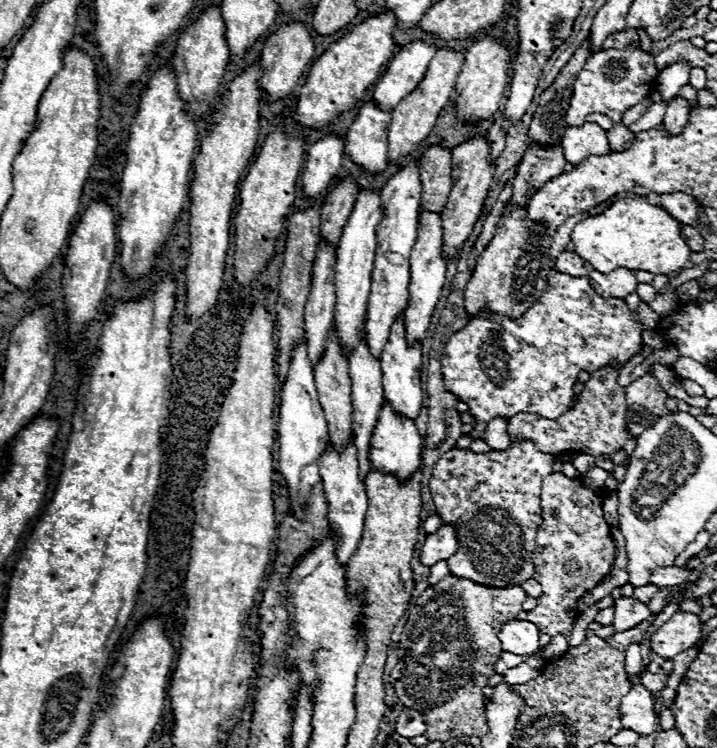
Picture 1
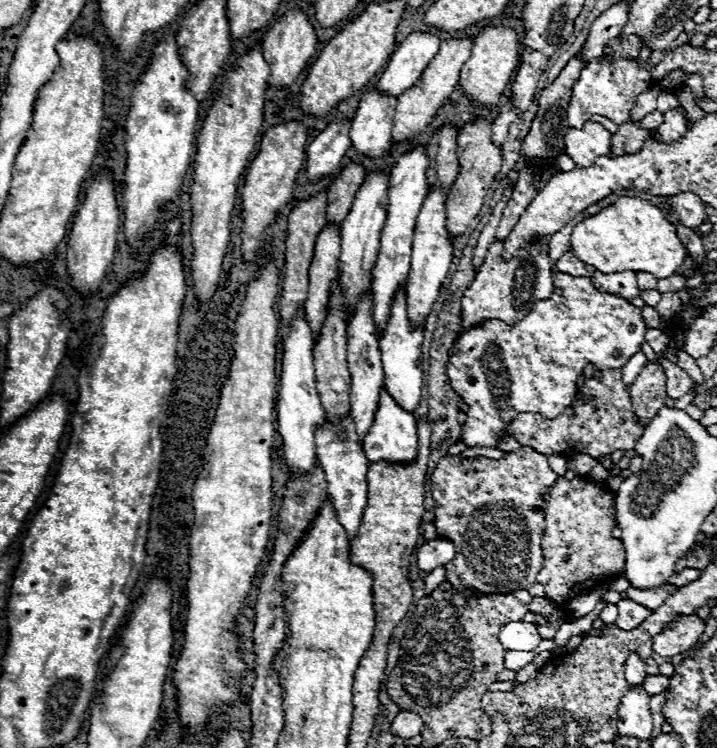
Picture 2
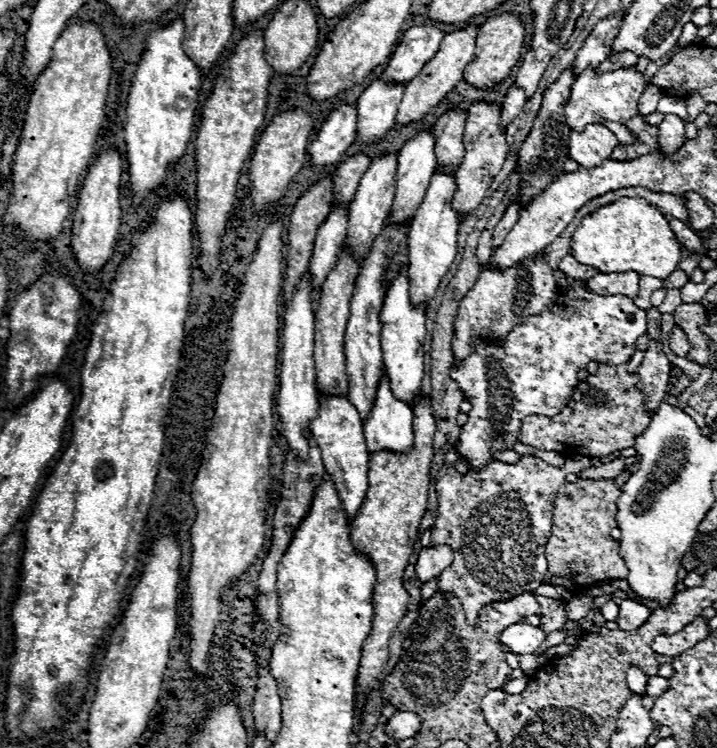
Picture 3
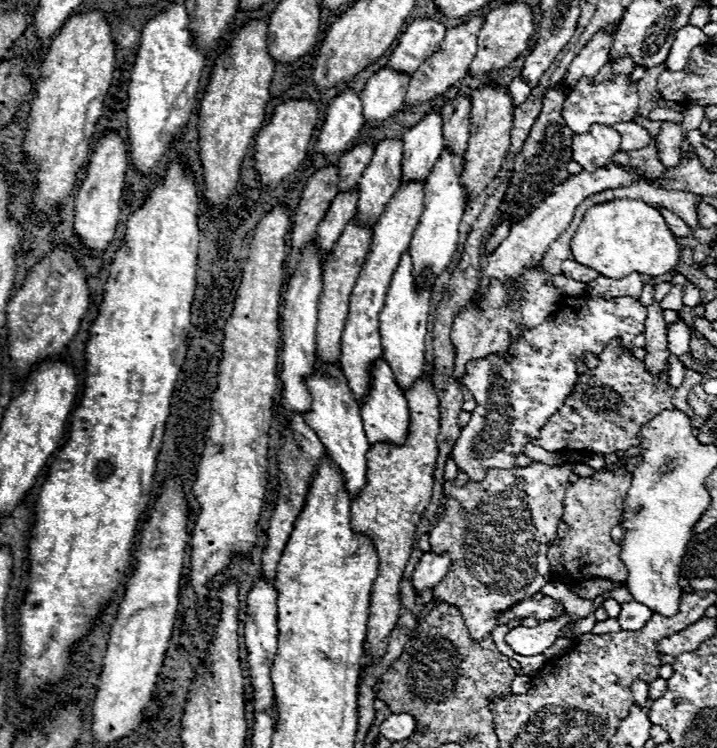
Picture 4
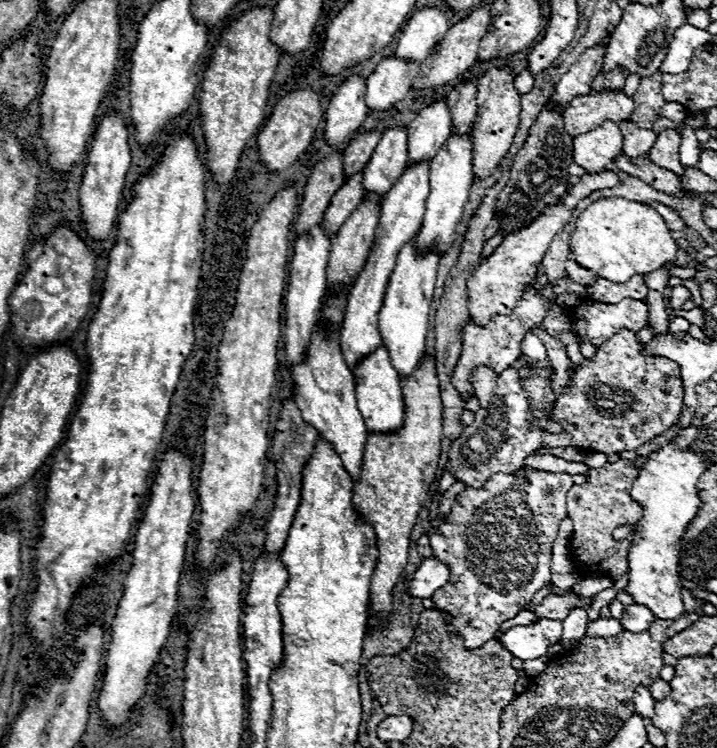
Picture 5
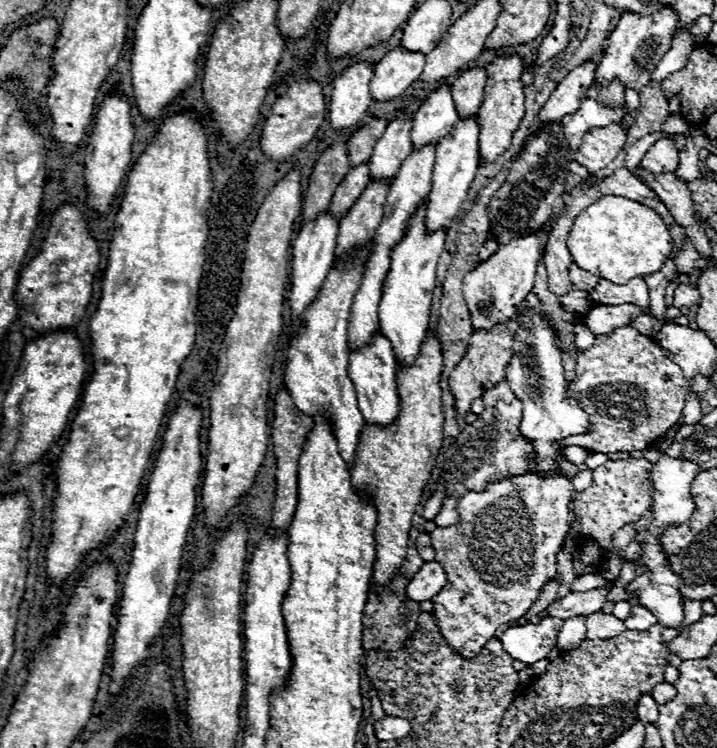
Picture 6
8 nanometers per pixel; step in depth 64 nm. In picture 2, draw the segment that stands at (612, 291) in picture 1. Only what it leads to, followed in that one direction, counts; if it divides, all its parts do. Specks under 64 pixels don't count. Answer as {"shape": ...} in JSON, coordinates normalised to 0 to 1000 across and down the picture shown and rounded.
{"shape":[[[828,364],[826,366],[826,380],[837,390],[848,393],[862,393],[870,396],[873,401],[890,396],[890,382],[887,382],[887,364],[856,364],[856,366],[840,366]]]}

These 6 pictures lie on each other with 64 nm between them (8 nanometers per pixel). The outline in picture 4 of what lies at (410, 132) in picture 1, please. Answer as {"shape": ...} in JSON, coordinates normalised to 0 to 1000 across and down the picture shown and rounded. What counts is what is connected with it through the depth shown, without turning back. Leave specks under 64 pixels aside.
{"shape":[[[658,24],[656,29],[628,37],[614,59],[614,64],[608,67],[608,72],[603,72],[586,91],[583,96],[575,102],[572,115],[569,115],[569,128],[566,128],[566,144],[580,144],[589,139],[597,139],[600,134],[611,131],[614,126],[619,126],[628,115],[633,115],[639,107],[644,107],[653,96],[656,83],[664,75],[664,53],[667,53],[667,43],[672,37],[675,24]]]}

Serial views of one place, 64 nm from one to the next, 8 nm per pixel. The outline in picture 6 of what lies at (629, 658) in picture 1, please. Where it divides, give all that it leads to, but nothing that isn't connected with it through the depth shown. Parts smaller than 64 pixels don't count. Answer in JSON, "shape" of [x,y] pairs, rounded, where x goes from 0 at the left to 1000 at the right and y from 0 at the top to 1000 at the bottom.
{"shape":[[[907,928],[893,930],[893,936],[887,941],[887,955],[890,955],[890,960],[895,965],[912,968],[918,963],[918,947],[915,947],[915,939],[912,939],[912,933]]]}

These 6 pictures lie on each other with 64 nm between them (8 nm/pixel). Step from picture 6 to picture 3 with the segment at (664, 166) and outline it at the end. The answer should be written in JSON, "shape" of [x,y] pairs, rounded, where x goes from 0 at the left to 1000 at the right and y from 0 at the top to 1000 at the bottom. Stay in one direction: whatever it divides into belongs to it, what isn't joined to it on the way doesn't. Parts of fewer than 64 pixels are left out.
{"shape":[[[929,152],[926,160],[918,166],[918,193],[929,206],[943,203],[954,193],[954,163],[943,152]]]}

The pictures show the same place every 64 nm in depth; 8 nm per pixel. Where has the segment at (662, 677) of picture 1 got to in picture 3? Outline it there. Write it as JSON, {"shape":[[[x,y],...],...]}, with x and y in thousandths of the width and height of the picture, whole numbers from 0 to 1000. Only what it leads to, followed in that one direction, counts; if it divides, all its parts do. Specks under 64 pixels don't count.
{"shape":[[[909,904],[909,906],[904,906],[904,914],[901,914],[901,930],[915,933],[915,930],[921,930],[929,920],[932,920],[932,909],[929,909],[929,906],[923,906],[923,904]]]}

